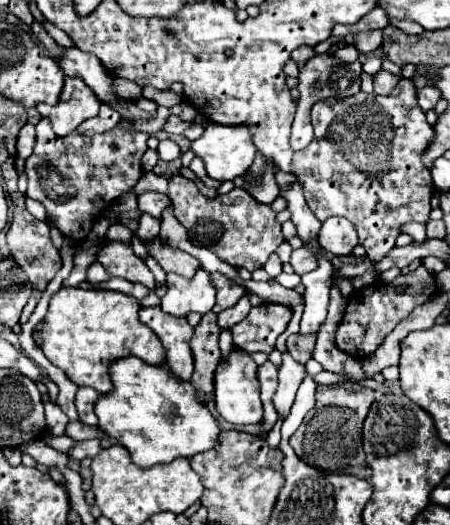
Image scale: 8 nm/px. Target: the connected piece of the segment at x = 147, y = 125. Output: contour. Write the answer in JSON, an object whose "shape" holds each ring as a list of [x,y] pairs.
{"shape":[[[158,107],[158,113],[152,119],[148,119],[148,121],[136,121],[136,129],[144,131],[144,133],[156,133],[156,131],[160,131],[164,127],[164,123],[168,121],[170,115],[172,113],[170,113],[168,107]]]}

